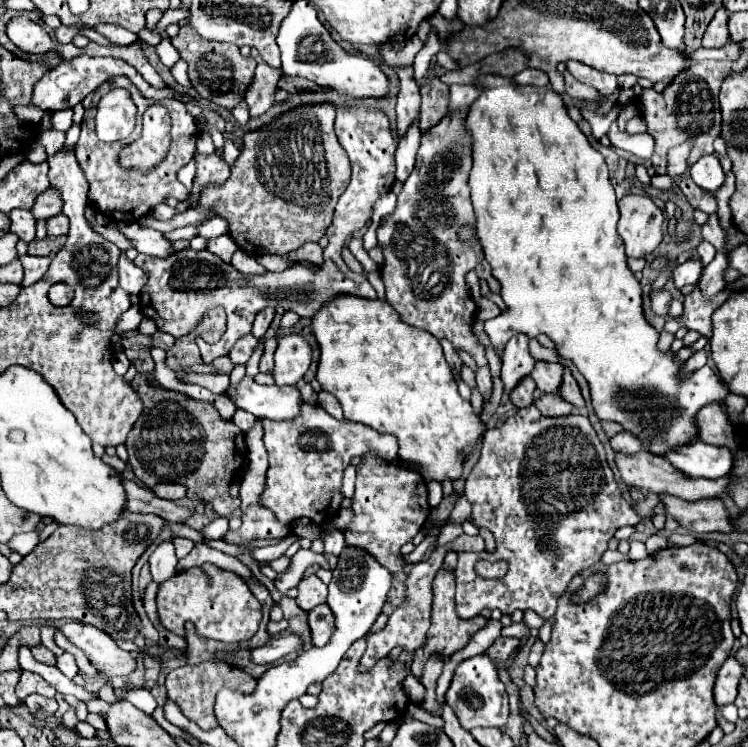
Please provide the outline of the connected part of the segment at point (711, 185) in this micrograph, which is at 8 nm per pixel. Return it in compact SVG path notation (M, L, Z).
M716 155L700 157L694 165L690 165L690 177L696 185L708 191L716 191L724 183L724 171Z

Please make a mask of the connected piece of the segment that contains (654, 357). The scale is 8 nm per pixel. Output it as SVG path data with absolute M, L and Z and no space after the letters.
M492 74L479 76L474 85L480 87L482 93L470 105L470 111L468 111L466 121L464 121L466 133L472 139L472 169L470 169L468 185L470 185L470 195L472 195L474 215L476 215L476 233L478 233L480 243L484 247L484 257L492 265L492 275L502 285L500 295L502 295L504 303L508 305L508 311L506 313L500 313L498 317L484 321L484 331L486 331L486 335L488 335L494 351L502 357L508 339L512 335L516 335L516 333L526 333L528 337L536 337L538 333L546 333L556 343L556 349L558 349L560 357L570 359L580 369L580 373L588 379L590 393L592 393L592 403L594 403L594 409L596 409L596 413L598 413L600 419L610 419L610 421L622 423L624 429L632 431L636 437L642 439L644 449L648 449L652 453L658 453L658 455L664 455L664 451L672 451L672 449L676 449L676 447L680 447L684 443L694 441L696 439L696 423L694 423L696 411L700 407L712 403L712 401L726 399L726 395L730 393L730 389L728 389L728 385L708 365L704 365L702 369L694 371L692 377L688 377L686 381L678 381L680 365L672 361L672 353L660 353L656 349L658 331L654 327L650 327L646 323L646 319L644 319L640 283L638 283L638 279L632 275L632 271L626 265L624 243L622 243L622 239L620 239L620 235L616 231L618 205L616 205L616 195L614 195L614 187L612 187L612 181L610 181L610 175L608 175L608 167L606 167L604 157L588 143L588 139L582 133L582 129L578 127L578 123L570 119L568 107L564 105L562 97L552 87L518 85L512 77L502 77Z

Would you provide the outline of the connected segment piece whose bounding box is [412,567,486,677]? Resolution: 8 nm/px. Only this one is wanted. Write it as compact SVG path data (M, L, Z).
M438 569L436 579L432 583L432 625L428 629L428 637L424 647L420 647L420 651L414 653L414 663L412 663L412 673L416 677L420 677L420 671L424 667L424 659L428 659L428 655L432 655L432 651L440 651L442 655L450 655L456 653L460 649L464 649L470 641L470 637L480 631L486 625L484 617L474 617L474 619L460 619L454 607L454 571L450 569Z

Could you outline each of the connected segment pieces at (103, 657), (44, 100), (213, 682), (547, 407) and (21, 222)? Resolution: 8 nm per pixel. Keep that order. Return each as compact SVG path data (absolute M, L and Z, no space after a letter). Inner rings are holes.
M70 621L66 625L60 627L60 631L68 641L72 641L76 647L80 647L84 651L84 655L88 657L88 661L100 671L102 677L106 677L106 685L99 691L99 697L108 702L114 703L118 699L114 694L110 681L118 675L131 674L136 669L136 659L132 659L132 655L124 649L120 649L116 645L116 641L112 641L110 635L106 635L104 631L80 623L80 621Z
M74 57L74 59L68 59L64 63L60 63L58 67L50 69L48 75L44 75L36 87L34 87L34 97L32 97L32 103L44 111L58 111L58 109L66 109L66 107L74 107L76 103L80 103L88 93L92 93L100 83L104 83L108 77L116 77L116 75L126 75L138 89L144 97L148 99L166 99L166 97L172 97L172 91L170 87L164 87L164 89L154 89L132 65L128 65L126 61L122 59L114 59L114 57Z
M226 663L184 665L184 667L178 667L178 669L170 671L168 677L166 677L168 697L172 701L176 701L178 707L182 709L182 713L204 731L210 731L218 725L216 715L214 715L214 701L216 701L216 693L222 687L230 687L230 689L236 689L236 691L242 691L242 693L252 693L256 689L256 679L252 675L244 673L242 669L226 665Z
M544 393L540 395L534 405L538 407L538 411L544 415L544 417L564 417L564 415L570 415L574 405L556 397L556 395L550 395L550 393Z
M16 209L16 211L10 213L10 221L12 221L10 233L18 235L26 243L30 243L34 239L34 235L36 235L36 219L32 217L30 211Z

